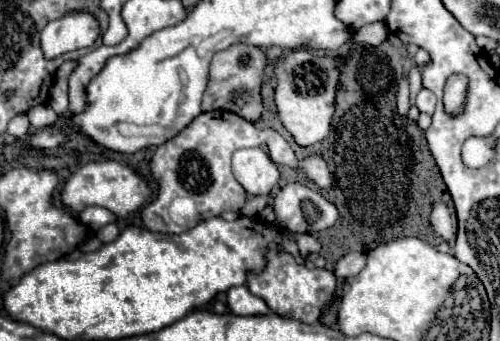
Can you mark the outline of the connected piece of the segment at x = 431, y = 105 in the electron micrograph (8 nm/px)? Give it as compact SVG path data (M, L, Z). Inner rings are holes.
M427 89L421 91L421 111L429 113L429 115L433 115L433 111L435 111L435 95Z

